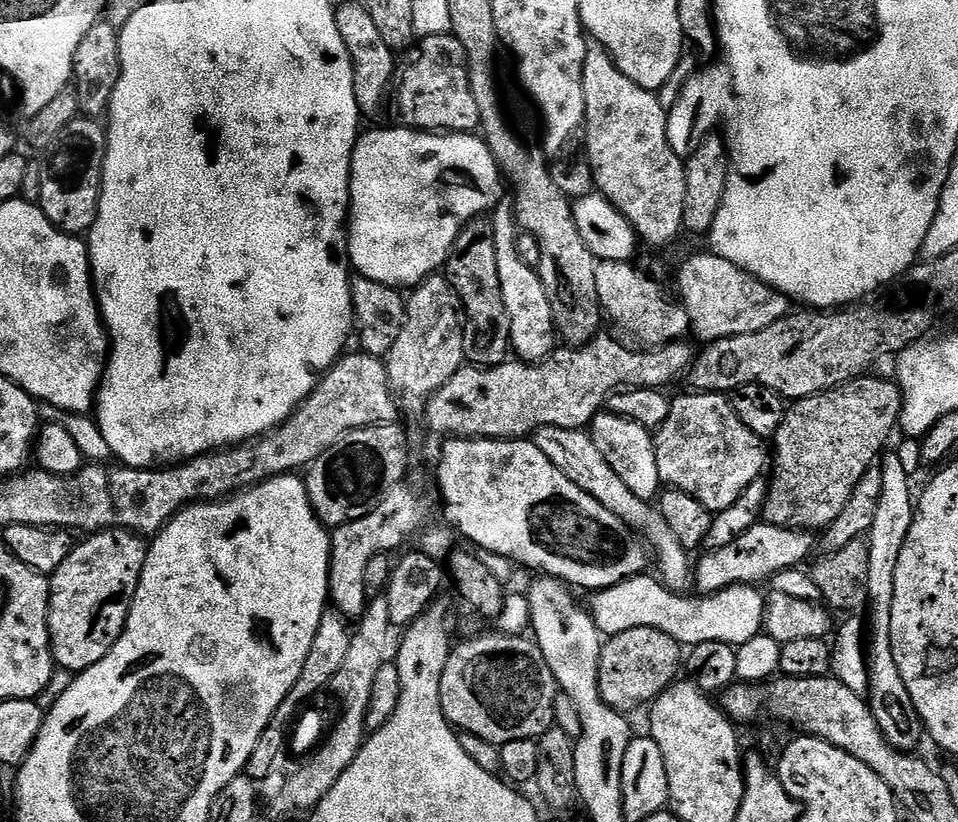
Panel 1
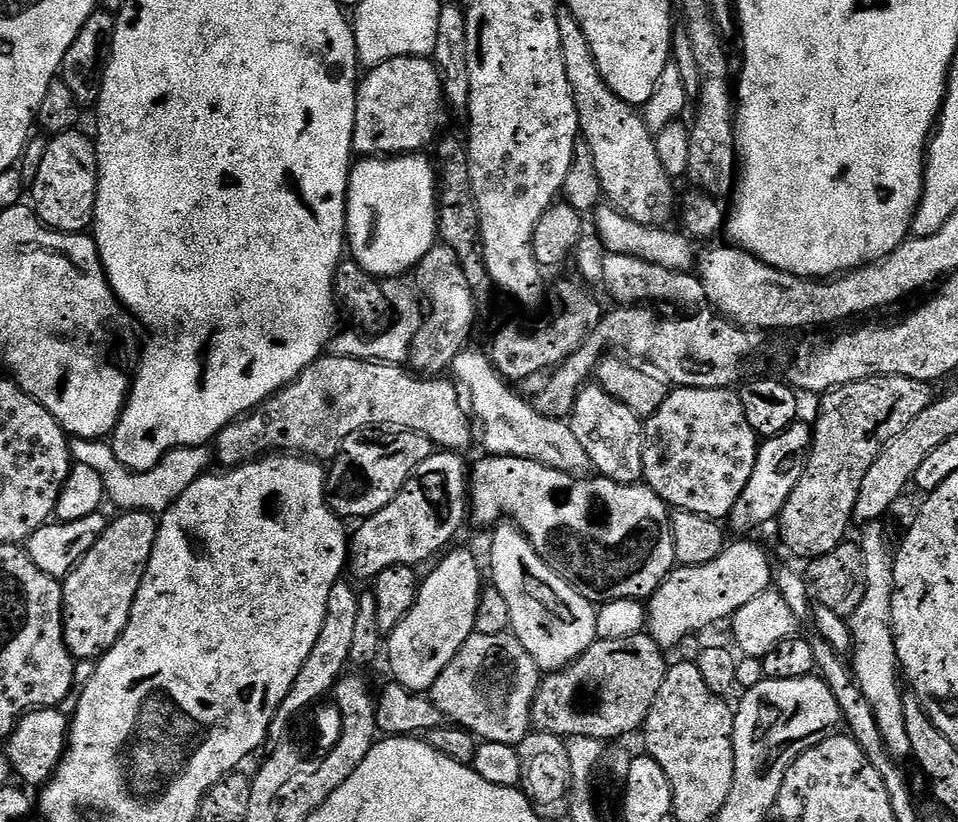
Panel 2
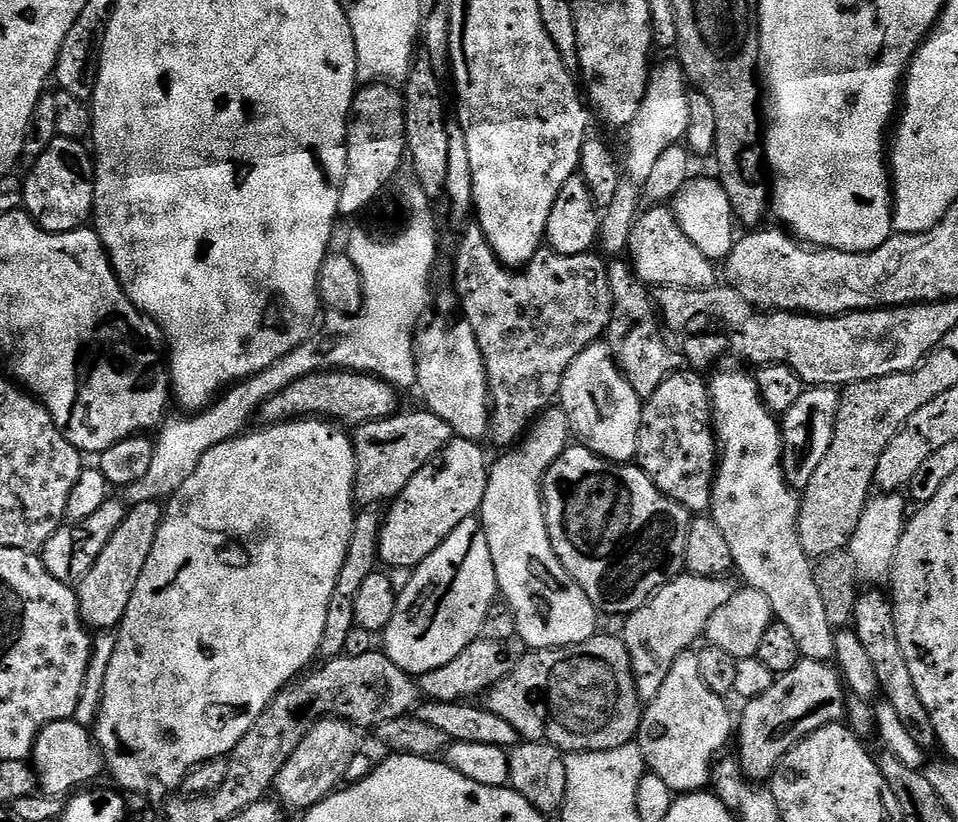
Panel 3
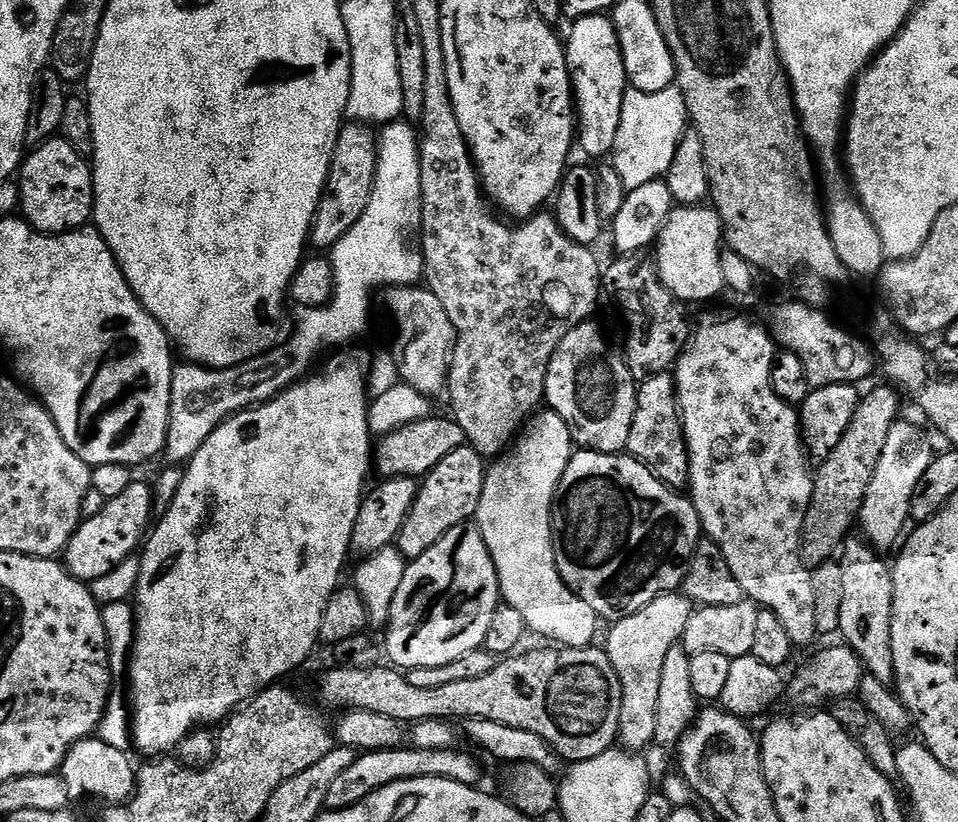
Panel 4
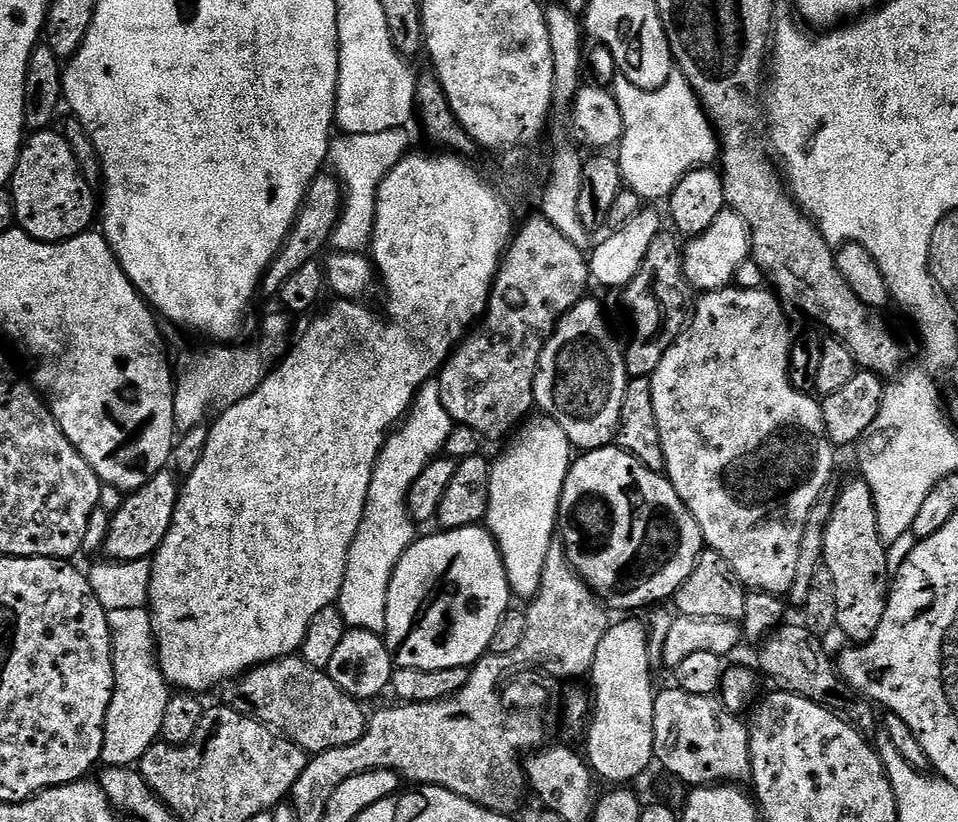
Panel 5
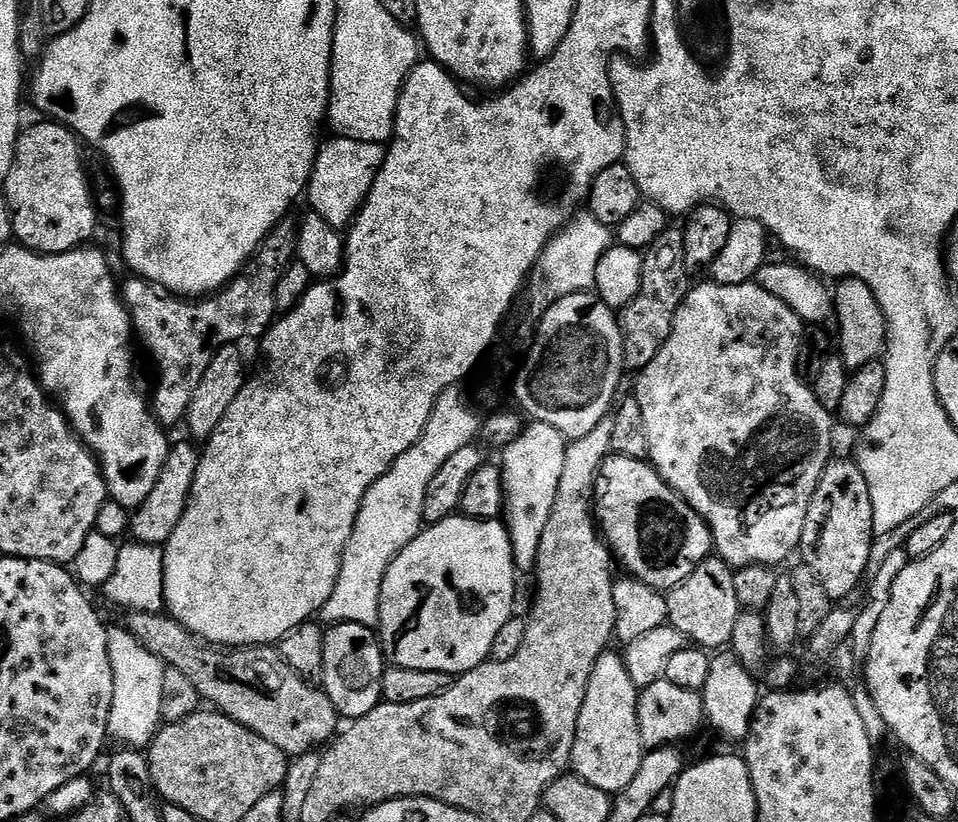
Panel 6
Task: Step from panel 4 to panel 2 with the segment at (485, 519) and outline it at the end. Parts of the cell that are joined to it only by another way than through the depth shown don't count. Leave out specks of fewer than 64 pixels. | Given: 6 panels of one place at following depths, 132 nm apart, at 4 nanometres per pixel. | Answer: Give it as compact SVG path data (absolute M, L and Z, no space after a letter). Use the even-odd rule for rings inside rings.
M501 523L493 532L491 583L510 606L511 631L530 650L541 673L567 668L597 640L597 609L536 553L515 524Z

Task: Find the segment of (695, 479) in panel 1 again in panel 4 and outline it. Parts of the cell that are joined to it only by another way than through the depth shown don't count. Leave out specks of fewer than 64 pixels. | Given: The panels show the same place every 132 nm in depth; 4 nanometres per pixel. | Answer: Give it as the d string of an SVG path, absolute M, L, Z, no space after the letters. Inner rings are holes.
M668 372L639 381L626 452L643 462L669 488L680 490L687 485L688 447L684 441L684 426L676 401L676 382Z

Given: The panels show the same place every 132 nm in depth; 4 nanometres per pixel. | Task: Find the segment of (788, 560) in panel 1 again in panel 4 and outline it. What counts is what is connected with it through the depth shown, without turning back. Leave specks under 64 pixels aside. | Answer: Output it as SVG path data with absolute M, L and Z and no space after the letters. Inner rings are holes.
M679 591L665 592L664 595L654 598L642 610L630 614L626 618L615 621L608 632L608 644L606 651L610 662L618 676L618 682L622 686L622 718L618 722L620 731L618 740L625 749L644 750L656 738L656 727L658 726L658 686L662 682L662 662L666 662L666 654L670 654L672 648L677 647L686 630L686 622L690 622L694 611L691 600L687 600Z

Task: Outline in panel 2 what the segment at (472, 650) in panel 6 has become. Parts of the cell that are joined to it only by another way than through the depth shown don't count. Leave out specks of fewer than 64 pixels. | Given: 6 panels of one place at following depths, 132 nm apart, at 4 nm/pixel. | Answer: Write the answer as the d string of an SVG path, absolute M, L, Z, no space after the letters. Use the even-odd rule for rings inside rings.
M464 548L451 552L449 551L439 561L441 564L428 577L426 575L423 577L420 593L416 595L410 614L406 614L406 618L402 618L402 622L398 622L396 629L387 633L386 636L386 654L388 650L388 664L392 667L391 679L404 688L410 689L411 692L424 694L431 690L438 674L442 674L442 670L450 666L450 658L454 658L454 654L462 650L466 638L470 638L476 630L476 615L482 591L480 568L476 565L474 553L467 552Z

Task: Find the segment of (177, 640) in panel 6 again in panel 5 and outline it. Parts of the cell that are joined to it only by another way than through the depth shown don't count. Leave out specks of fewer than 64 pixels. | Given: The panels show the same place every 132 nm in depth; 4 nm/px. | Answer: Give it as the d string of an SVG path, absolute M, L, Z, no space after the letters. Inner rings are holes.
M296 654L249 668L223 692L227 707L262 722L309 754L350 746L368 730L369 717L360 709L361 701L343 692L325 669L310 666Z

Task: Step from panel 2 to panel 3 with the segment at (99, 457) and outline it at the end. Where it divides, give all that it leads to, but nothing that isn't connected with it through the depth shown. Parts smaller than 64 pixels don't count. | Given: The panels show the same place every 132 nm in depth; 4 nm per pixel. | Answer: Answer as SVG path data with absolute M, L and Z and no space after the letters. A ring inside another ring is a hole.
M268 368L257 376L249 376L247 380L232 385L219 399L195 414L180 414L184 416L165 419L159 429L160 437L154 440L150 470L146 470L141 480L128 485L127 499L132 504L141 504L151 500L164 502L171 498L182 486L182 482L186 482L186 478L198 470L198 462L202 462L202 458L206 458L214 446L233 440L249 427L247 424L254 420L261 406L281 388L282 380L276 374L276 368Z

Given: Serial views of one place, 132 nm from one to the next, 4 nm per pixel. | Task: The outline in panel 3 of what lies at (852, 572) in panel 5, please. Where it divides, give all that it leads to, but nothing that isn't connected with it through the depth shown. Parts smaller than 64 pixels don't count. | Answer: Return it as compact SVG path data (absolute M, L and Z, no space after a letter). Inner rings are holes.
M864 590L856 600L856 609L853 612L851 623L858 634L862 647L871 658L874 670L878 674L880 696L898 713L898 719L906 726L906 731L918 746L925 750L937 747L934 722L930 722L930 714L926 714L926 706L922 698L918 698L916 679L910 674L910 666L906 666L906 658L902 654L902 646L898 642L896 619L892 613L892 606L887 595L880 590Z

